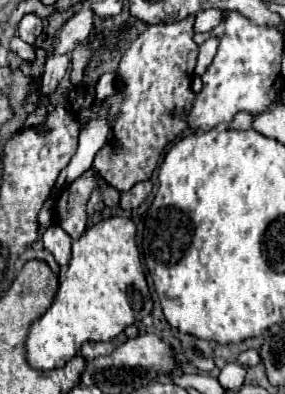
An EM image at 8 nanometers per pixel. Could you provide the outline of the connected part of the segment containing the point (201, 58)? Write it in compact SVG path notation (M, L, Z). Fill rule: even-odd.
M210 38L200 46L200 54L198 54L198 62L196 62L196 74L202 76L202 72L206 72L206 68L210 66L210 60L214 58L214 52L218 48L218 38Z

